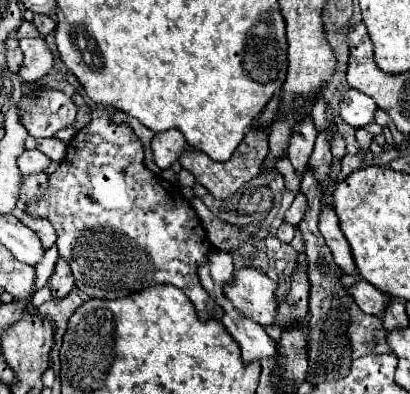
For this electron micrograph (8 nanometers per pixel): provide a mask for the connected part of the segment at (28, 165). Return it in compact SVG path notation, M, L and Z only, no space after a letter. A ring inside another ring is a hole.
M30 149L24 151L18 159L18 167L22 171L22 175L36 175L36 173L44 173L48 169L50 161L48 157L44 157L44 153L40 153L38 149Z

